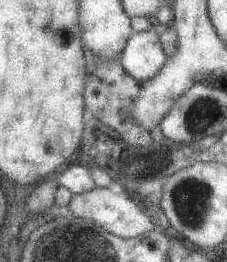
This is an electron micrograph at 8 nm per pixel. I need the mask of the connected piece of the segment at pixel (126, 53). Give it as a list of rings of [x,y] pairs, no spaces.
[[[154,29],[131,33],[120,55],[126,74],[140,82],[154,78],[162,70],[166,59]]]

